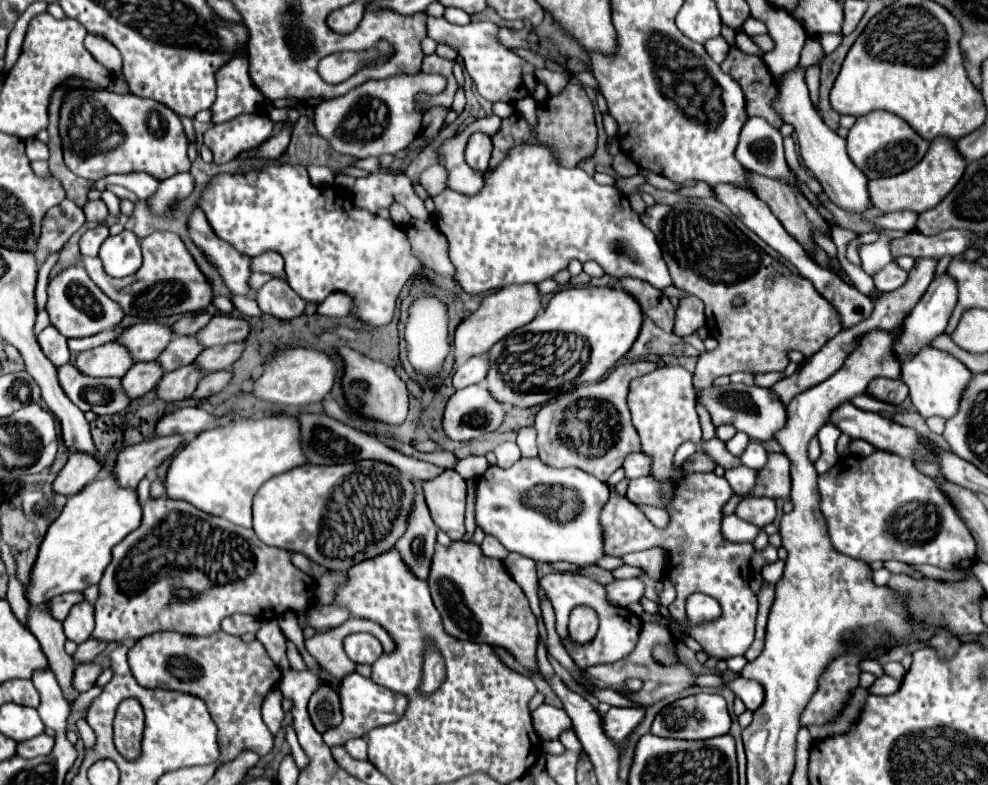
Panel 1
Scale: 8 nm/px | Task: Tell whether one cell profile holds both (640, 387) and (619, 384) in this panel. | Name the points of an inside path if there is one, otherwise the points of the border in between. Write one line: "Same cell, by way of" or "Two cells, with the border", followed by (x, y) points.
Two cells, with the border (642, 451), (641, 439), (633, 424), (627, 404), (629, 384), (635, 378), (654, 372), (657, 368), (660, 368), (661, 363)

